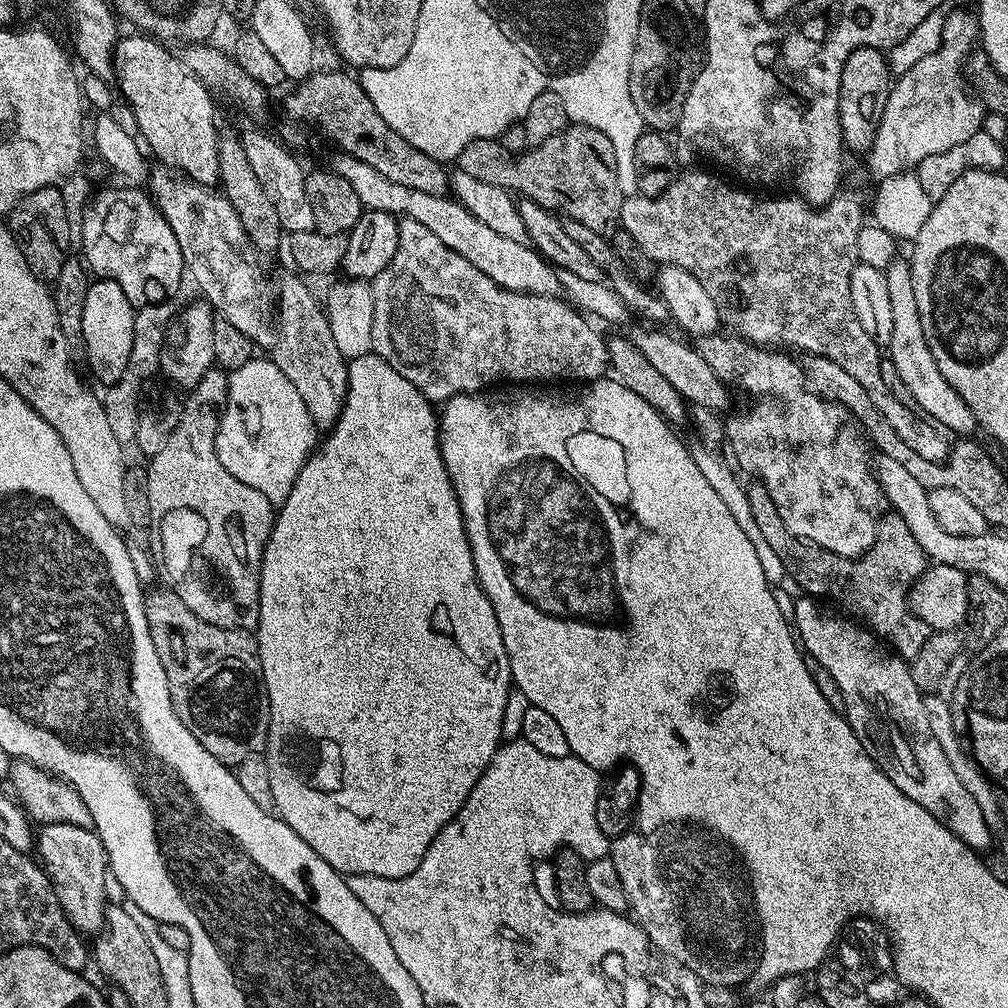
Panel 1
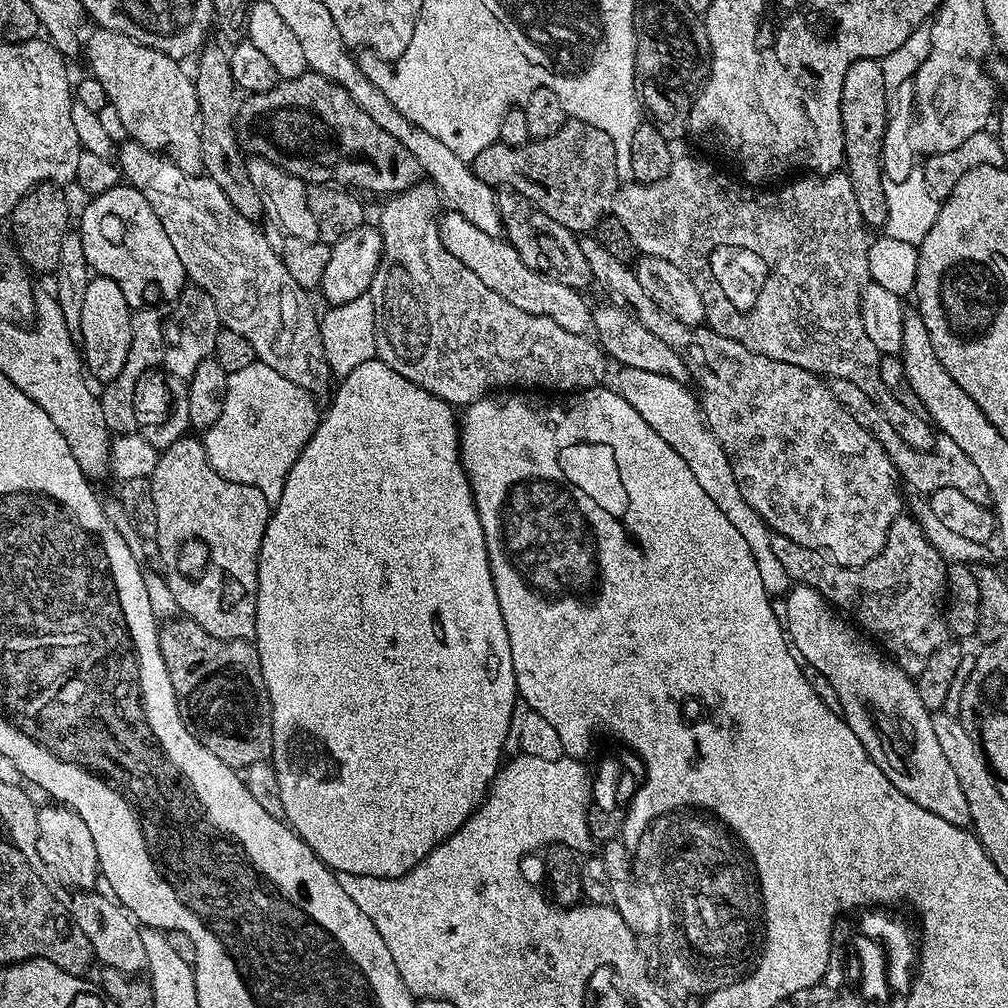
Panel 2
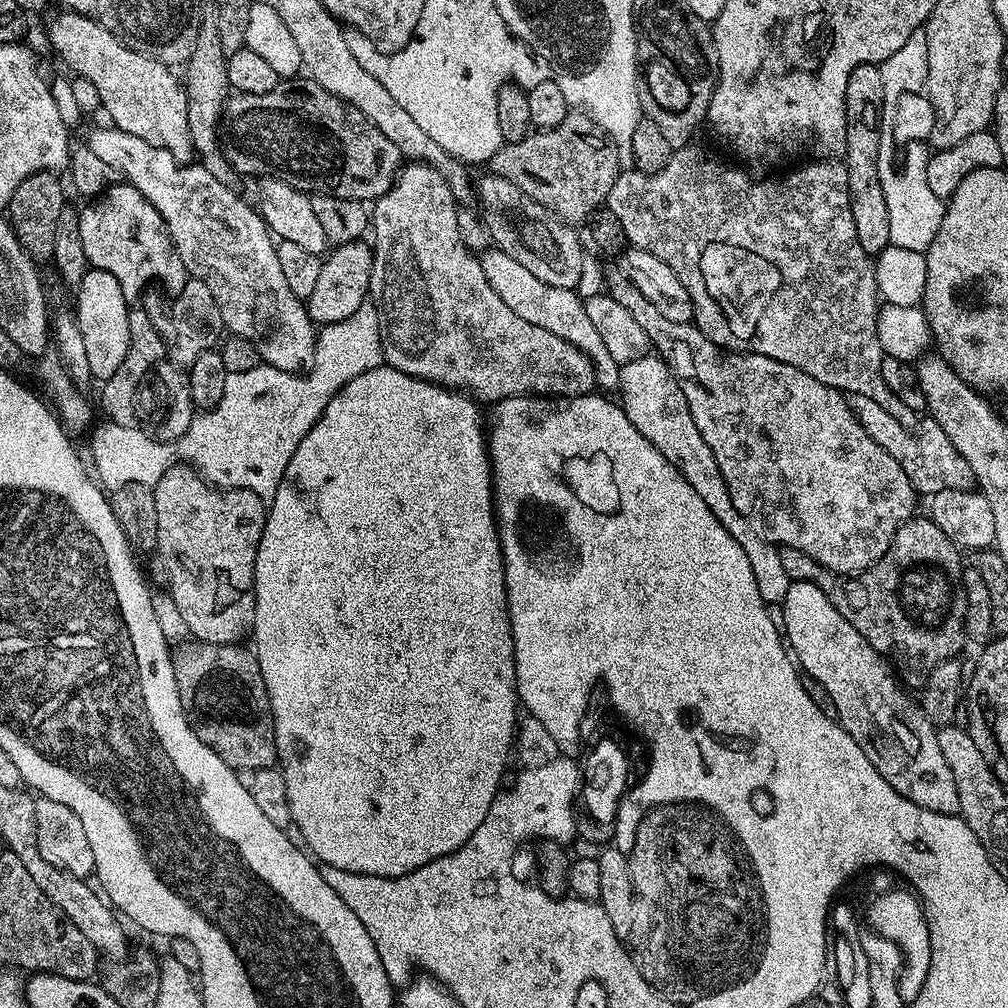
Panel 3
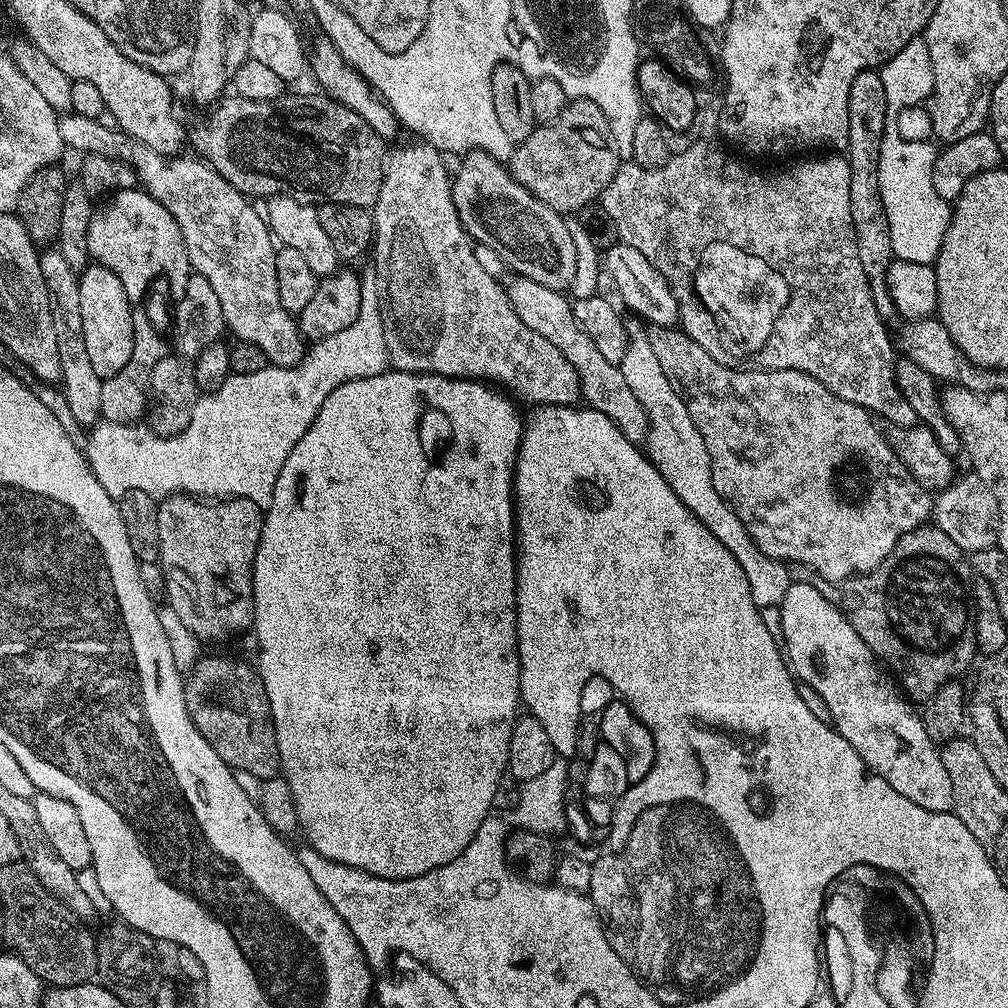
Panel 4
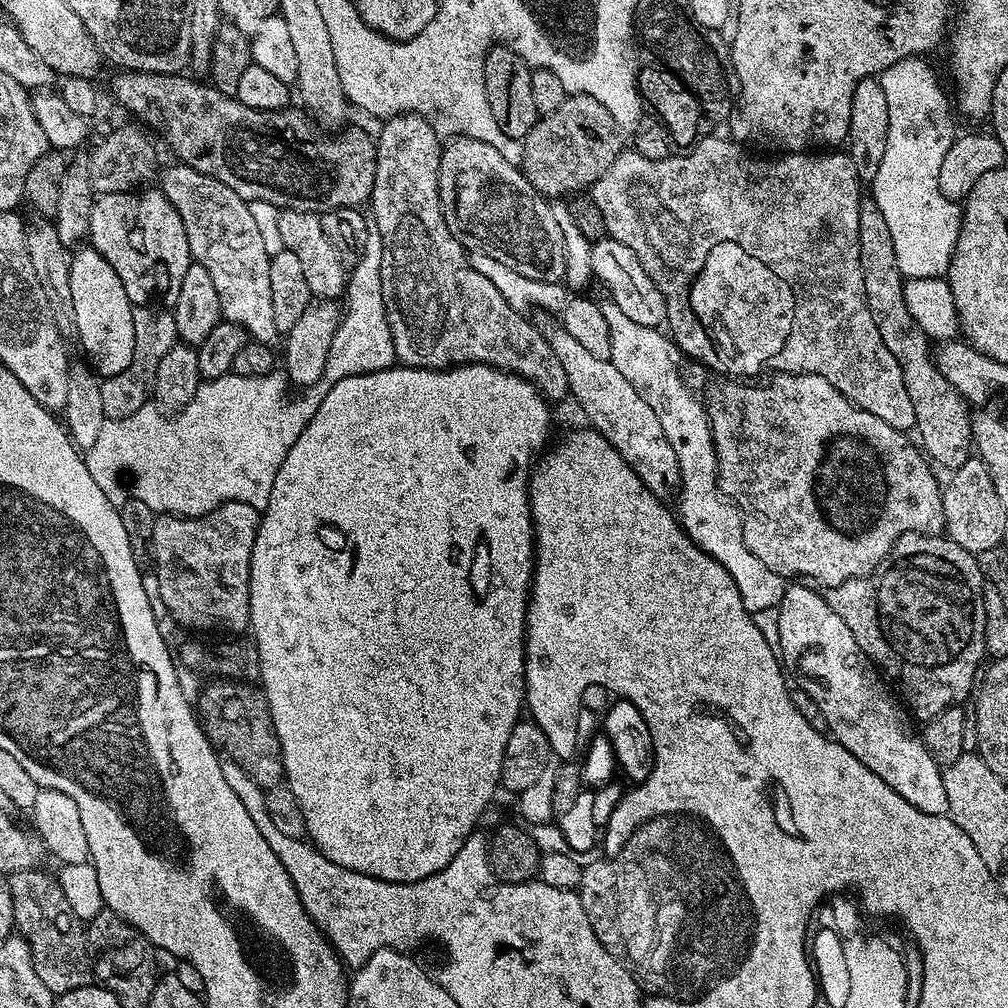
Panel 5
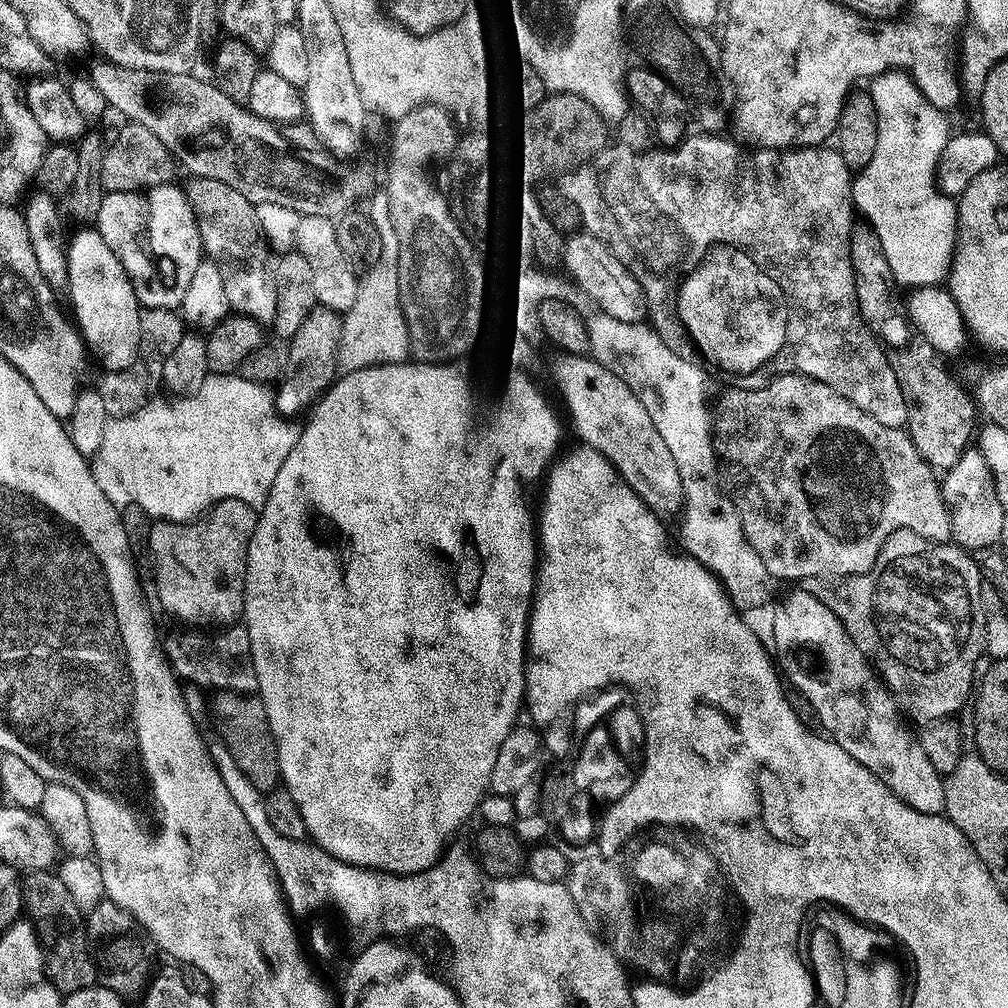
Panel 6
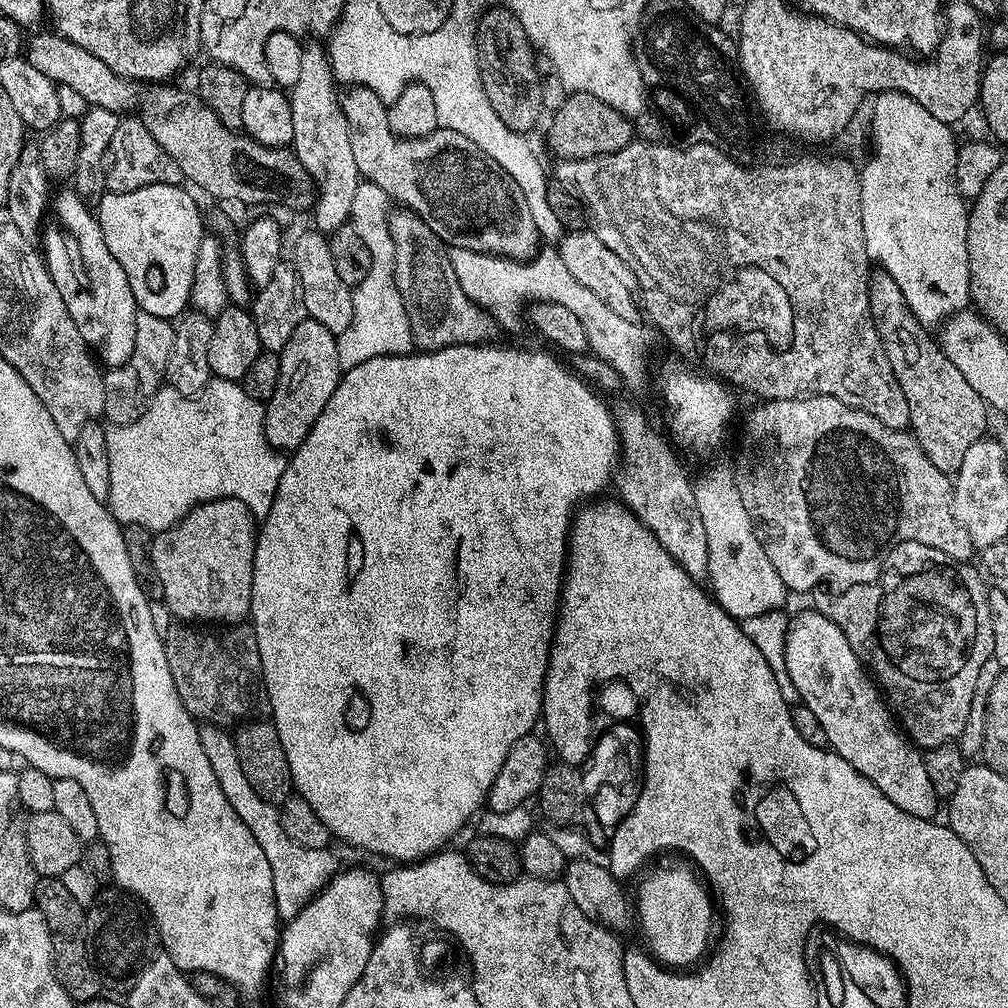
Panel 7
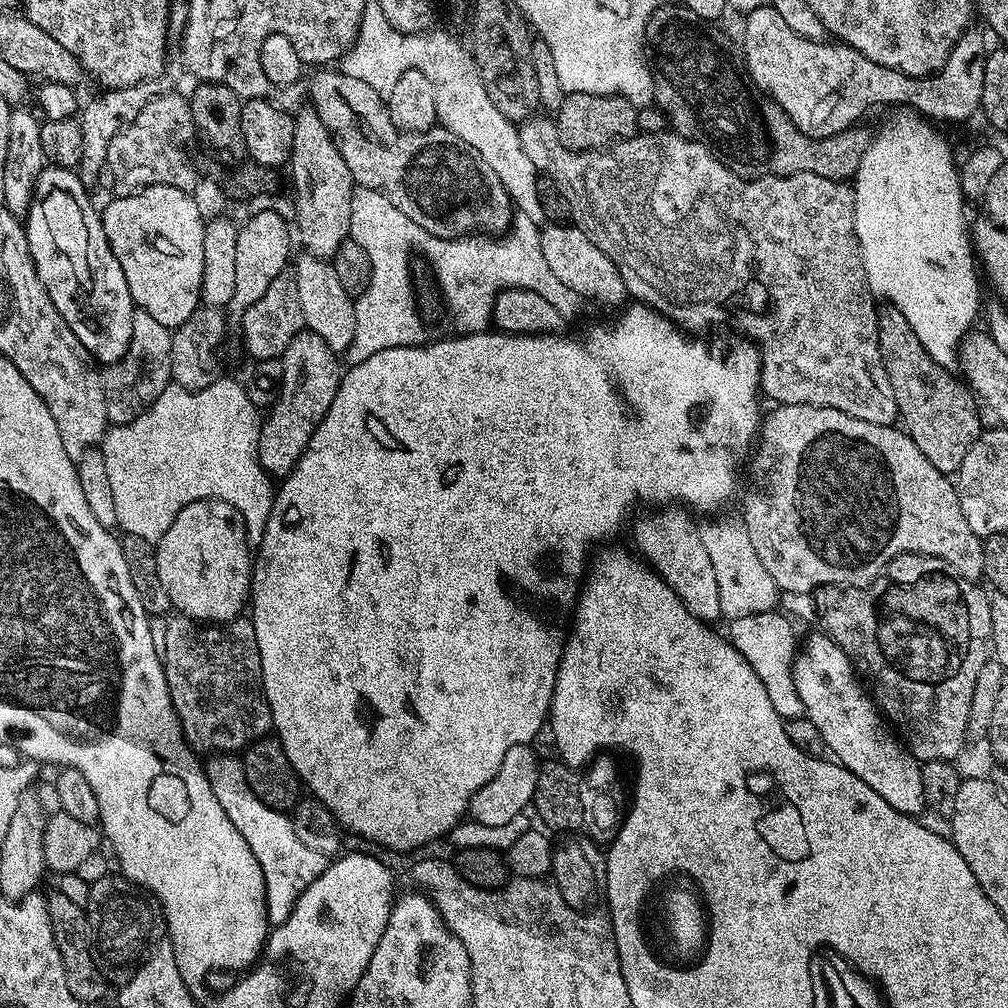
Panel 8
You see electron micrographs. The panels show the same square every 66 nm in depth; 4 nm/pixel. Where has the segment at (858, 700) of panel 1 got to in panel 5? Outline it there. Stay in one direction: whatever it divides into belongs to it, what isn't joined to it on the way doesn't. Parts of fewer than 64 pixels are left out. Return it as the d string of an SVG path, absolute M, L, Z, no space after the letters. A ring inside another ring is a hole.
M792 582L782 594L778 630L774 636L783 667L791 675L793 672L795 683L814 698L833 740L850 750L862 766L874 770L874 774L878 774L886 786L902 794L910 806L922 810L922 814L947 816L941 765L928 752L917 729L916 732L912 729L913 721L901 701L888 693L889 685L882 679L876 665L864 653L862 646L854 642L854 634L850 634L850 626L842 622L839 611L815 587L807 586L812 587L804 582Z

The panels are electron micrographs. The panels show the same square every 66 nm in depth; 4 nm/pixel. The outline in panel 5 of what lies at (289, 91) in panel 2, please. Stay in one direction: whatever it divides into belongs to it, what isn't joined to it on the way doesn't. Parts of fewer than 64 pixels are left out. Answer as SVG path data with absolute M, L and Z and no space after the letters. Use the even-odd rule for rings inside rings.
M124 70L119 75L112 84L117 102L134 112L157 108L164 119L164 132L175 159L187 168L230 186L238 198L249 202L261 200L264 204L273 204L276 210L293 208L317 214L329 212L332 208L364 206L371 201L376 173L376 141L362 129L348 128L337 136L316 136L313 117L307 111L299 112L295 106L281 108L278 112L263 112L219 92L214 86L191 80L196 78L188 74Z

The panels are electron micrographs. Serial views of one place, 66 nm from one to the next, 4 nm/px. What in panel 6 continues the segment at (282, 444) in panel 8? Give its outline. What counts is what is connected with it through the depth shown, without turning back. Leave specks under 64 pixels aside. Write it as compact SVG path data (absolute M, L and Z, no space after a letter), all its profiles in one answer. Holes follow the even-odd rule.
M319 306L313 307L309 312L308 317L302 322L302 326L298 326L296 333L292 335L292 339L287 341L286 348L288 348L288 356L286 352L286 359L282 364L282 379L279 381L278 387L275 389L274 395L276 397L276 411L285 418L296 418L296 415L305 408L305 410L311 409L315 405L316 401L320 399L322 393L327 389L328 385L333 383L334 377L338 372L338 349L340 346L340 325L342 323L341 317L337 313L332 312L328 308L322 308Z

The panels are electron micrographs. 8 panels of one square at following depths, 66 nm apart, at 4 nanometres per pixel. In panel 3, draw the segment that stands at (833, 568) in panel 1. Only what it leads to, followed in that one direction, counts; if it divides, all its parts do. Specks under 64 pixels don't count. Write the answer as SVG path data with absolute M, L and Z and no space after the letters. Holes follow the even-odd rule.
M917 514L911 520L898 526L898 534L894 534L894 542L886 550L886 554L873 568L867 568L859 578L849 578L828 571L814 558L802 554L802 550L780 548L782 567L786 574L794 580L814 582L830 598L830 602L878 650L878 654L887 658L899 679L905 685L913 684L916 690L923 689L924 683L936 666L947 660L955 660L966 645L966 619L968 616L968 591L964 589L964 573L966 564L960 561L961 549L952 543L942 530L932 521L931 515Z

